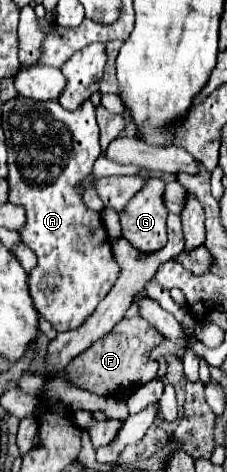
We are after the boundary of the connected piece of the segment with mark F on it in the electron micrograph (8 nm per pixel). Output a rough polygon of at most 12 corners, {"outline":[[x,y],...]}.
{"outline":[[140,315],[66,365],[80,389],[112,395],[156,377],[162,335]]}

